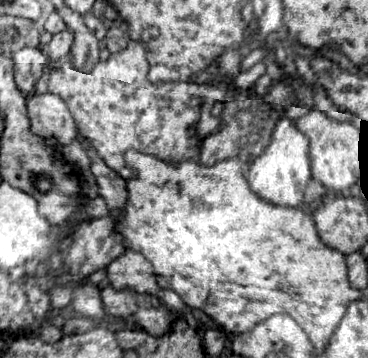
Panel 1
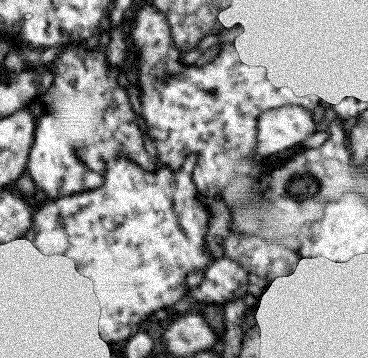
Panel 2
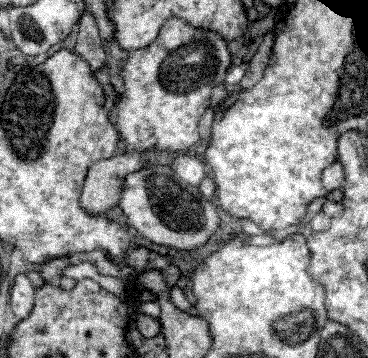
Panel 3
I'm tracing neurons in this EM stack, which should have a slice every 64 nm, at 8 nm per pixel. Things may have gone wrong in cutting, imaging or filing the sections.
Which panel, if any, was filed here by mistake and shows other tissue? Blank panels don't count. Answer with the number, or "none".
3

